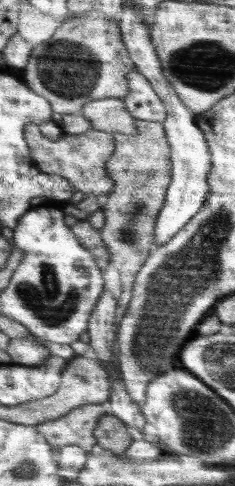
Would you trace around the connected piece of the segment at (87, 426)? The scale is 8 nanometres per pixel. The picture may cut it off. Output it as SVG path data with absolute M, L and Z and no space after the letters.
M106 404L82 405L55 421L39 424L35 429L54 448L78 445L77 447L89 453L97 444L93 435L95 426L100 416L106 412Z

